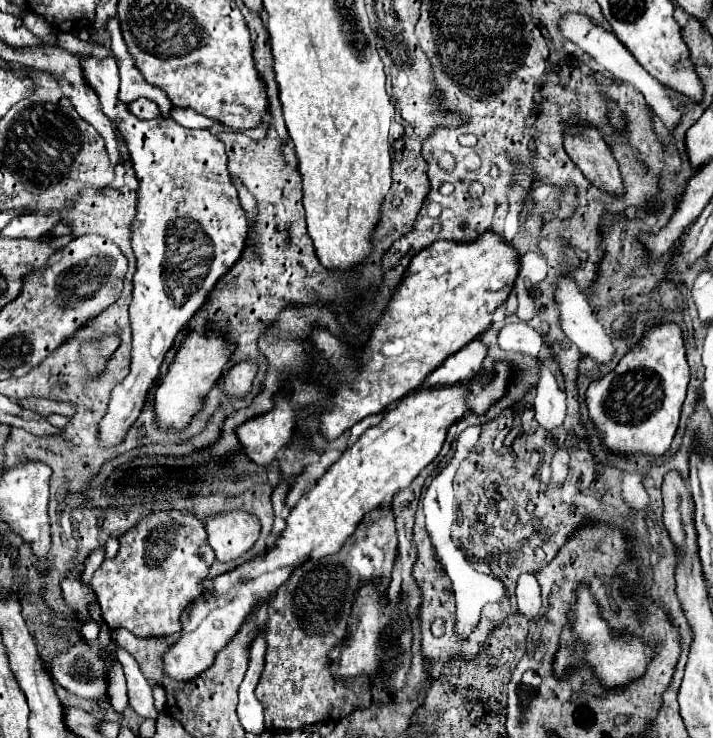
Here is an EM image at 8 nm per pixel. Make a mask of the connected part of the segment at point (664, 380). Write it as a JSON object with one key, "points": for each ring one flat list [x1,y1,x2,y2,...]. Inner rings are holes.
{"points":[[673,323,653,327,641,343,627,353,615,371,587,389,587,407,593,423,603,431,605,445,615,453,663,455,679,425,687,395,689,365,685,359,681,329]]}

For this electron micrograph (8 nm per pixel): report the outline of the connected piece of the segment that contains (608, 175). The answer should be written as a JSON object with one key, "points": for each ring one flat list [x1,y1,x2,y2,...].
{"points":[[575,125,567,127,563,133,563,147,597,189,611,197,625,195,617,161,595,125,587,125,585,129,577,129]]}

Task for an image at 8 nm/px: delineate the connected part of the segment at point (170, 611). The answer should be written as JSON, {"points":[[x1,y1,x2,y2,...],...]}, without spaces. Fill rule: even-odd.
{"points":[[153,511,143,517,135,527,119,537,119,551,113,559,105,559,91,577,101,613,109,629,125,627,137,637,165,637,181,631,181,613,189,603,199,599,205,589,203,581,209,575,209,567,215,561,211,547,207,545,205,525,189,511]]}

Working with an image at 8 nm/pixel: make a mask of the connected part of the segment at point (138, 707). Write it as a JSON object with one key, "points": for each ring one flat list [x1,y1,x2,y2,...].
{"points":[[112,639,112,643,119,651,119,661,123,665,123,673,127,679,127,697,129,697,129,707,145,717,145,719,157,719,157,709,153,705,153,695,151,695,151,687,145,679,145,675,141,673,139,663,133,659,133,655,129,655,125,649,119,649,119,645]]}

